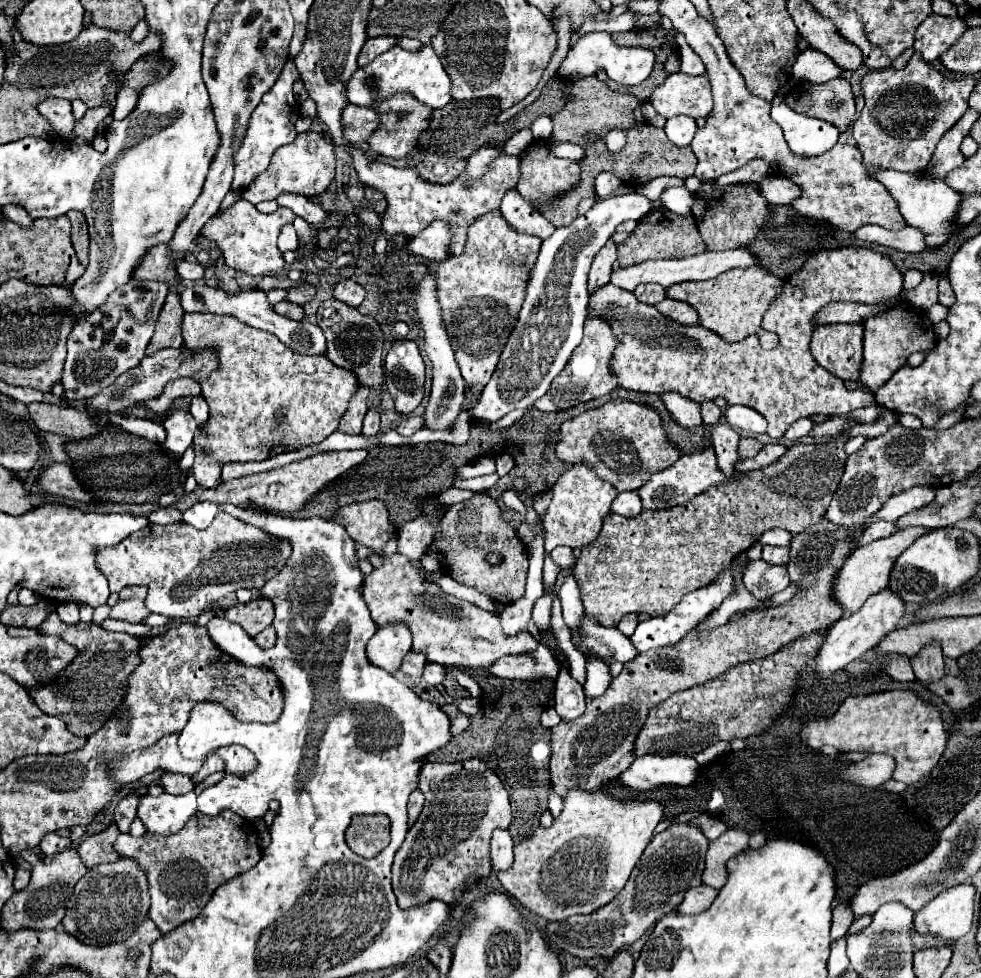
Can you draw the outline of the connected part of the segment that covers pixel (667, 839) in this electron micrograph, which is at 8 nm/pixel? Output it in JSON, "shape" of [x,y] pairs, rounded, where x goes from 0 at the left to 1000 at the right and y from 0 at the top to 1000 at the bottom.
{"shape":[[[706,843],[682,845],[662,861],[655,875],[647,883],[635,912],[631,912],[627,920],[598,937],[582,937],[574,943],[560,943],[554,949],[558,963],[590,980],[592,984],[602,980],[621,980],[635,967],[645,965],[676,937],[690,930],[702,908],[715,904],[721,861],[723,859],[719,853]]]}

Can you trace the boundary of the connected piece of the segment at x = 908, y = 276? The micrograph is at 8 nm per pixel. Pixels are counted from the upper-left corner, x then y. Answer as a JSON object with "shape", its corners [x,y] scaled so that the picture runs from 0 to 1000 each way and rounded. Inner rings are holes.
{"shape":[[[925,276],[925,278],[920,280],[920,297],[933,294],[939,286],[941,286],[941,280],[939,280],[937,276]]]}

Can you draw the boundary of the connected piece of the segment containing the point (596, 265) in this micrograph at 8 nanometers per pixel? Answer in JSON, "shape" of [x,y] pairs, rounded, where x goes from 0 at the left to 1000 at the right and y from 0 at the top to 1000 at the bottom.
{"shape":[[[621,245],[611,256],[611,260],[604,264],[604,270],[600,276],[600,299],[607,299],[609,294],[613,294],[621,288],[627,266],[629,266],[629,249],[625,245]]]}

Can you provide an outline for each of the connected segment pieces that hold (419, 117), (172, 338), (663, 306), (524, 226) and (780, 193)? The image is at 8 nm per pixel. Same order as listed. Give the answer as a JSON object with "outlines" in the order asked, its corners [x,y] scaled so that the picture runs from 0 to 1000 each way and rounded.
{"outlines":[[[[403,96],[397,100],[397,104],[392,102],[388,106],[382,106],[380,112],[388,119],[388,129],[376,141],[378,153],[382,153],[384,157],[390,157],[390,160],[399,160],[399,162],[411,162],[425,153],[425,141],[427,141],[427,137],[433,135],[435,125],[439,121],[437,108],[423,104],[423,100],[419,100],[419,96]]],[[[180,299],[170,301],[168,313],[162,319],[158,342],[154,346],[154,352],[150,354],[150,362],[158,362],[160,358],[166,358],[166,356],[182,356],[182,354],[187,354],[185,329],[187,329],[189,317],[185,315],[182,307],[185,305],[182,305]]],[[[678,305],[676,309],[672,309],[668,313],[674,321],[678,321],[680,325],[692,329],[692,331],[698,331],[698,333],[706,333],[706,331],[713,331],[713,323],[710,319],[698,311],[698,309],[692,309],[692,307],[684,307],[684,305]]],[[[527,194],[515,198],[509,215],[517,229],[521,229],[521,233],[525,233],[527,237],[547,241],[551,245],[560,243],[566,237],[566,231],[558,227],[537,204],[533,204]]],[[[784,180],[780,182],[776,188],[774,188],[776,196],[778,196],[778,202],[784,207],[784,209],[806,209],[810,202],[814,202],[814,190],[808,188],[806,184],[802,182],[790,182],[790,180]]]]}

